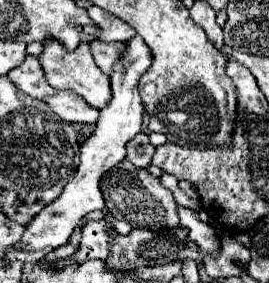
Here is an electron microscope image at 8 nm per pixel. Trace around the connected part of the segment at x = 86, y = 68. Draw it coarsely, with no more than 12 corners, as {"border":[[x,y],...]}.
{"border":[[49,39],[39,63],[53,89],[69,89],[103,109],[109,77],[91,49]]}

